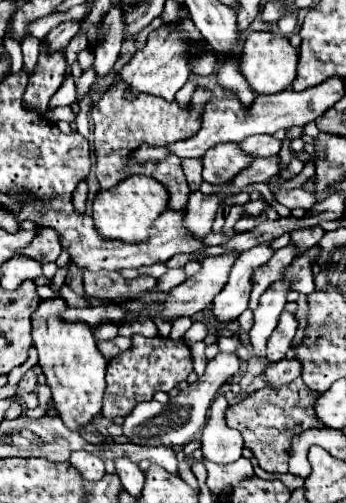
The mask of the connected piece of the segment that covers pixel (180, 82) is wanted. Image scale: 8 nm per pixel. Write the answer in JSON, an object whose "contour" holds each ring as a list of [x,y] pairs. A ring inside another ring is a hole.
{"contour":[[[185,17],[175,23],[167,23],[165,27],[149,33],[145,47],[139,49],[131,57],[131,61],[117,71],[117,79],[129,85],[131,93],[127,97],[133,97],[139,93],[151,93],[171,101],[175,99],[175,93],[187,83],[193,67],[191,63],[197,57],[197,49],[203,49],[203,47],[205,47],[205,41],[201,33],[195,29],[195,23],[191,21],[191,17]]]}

